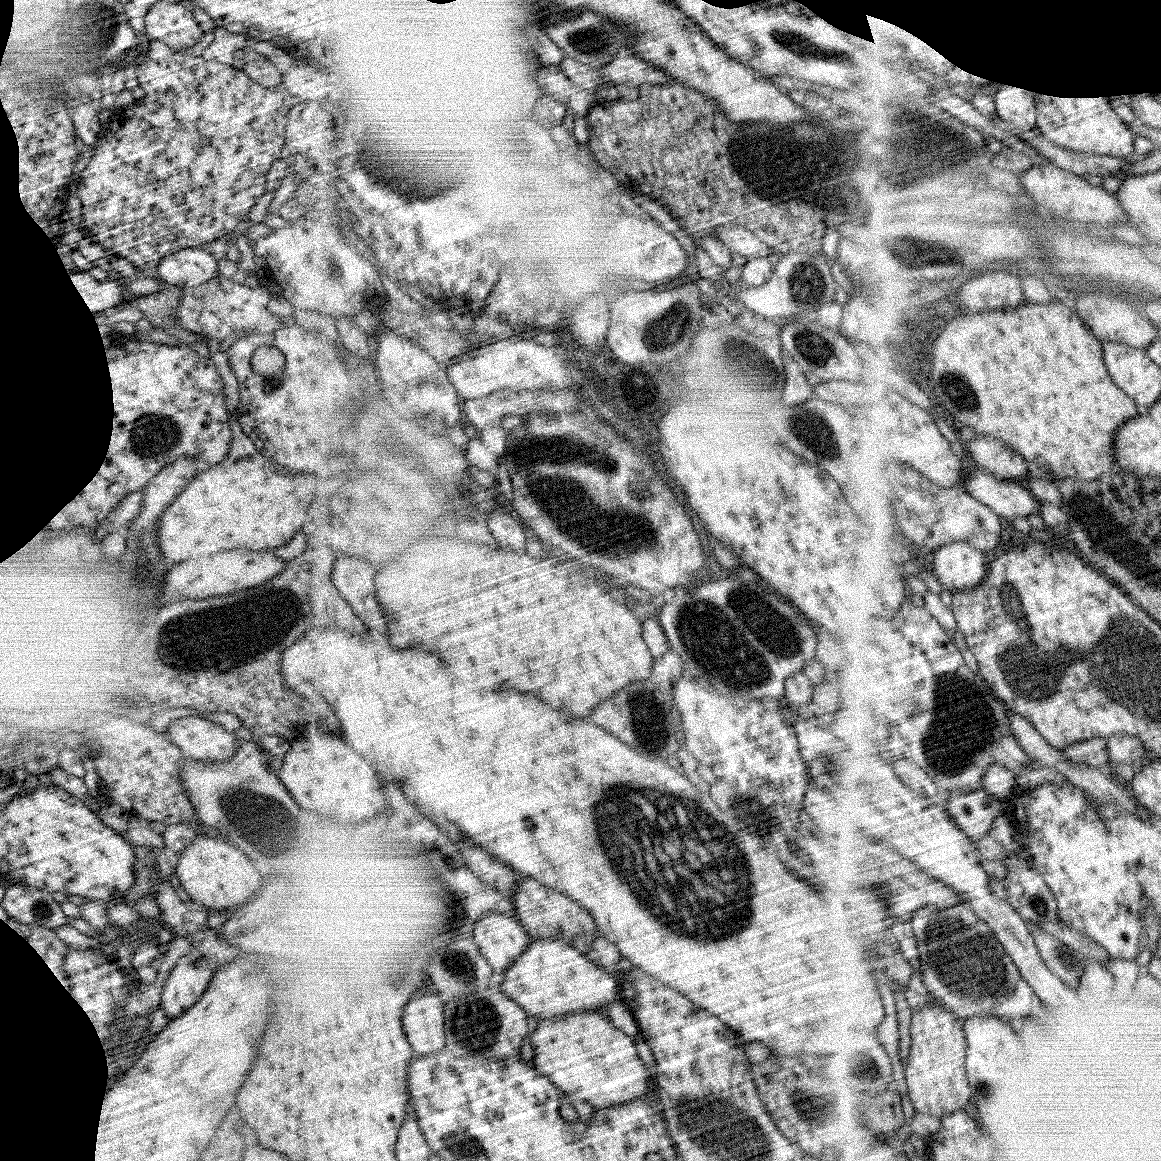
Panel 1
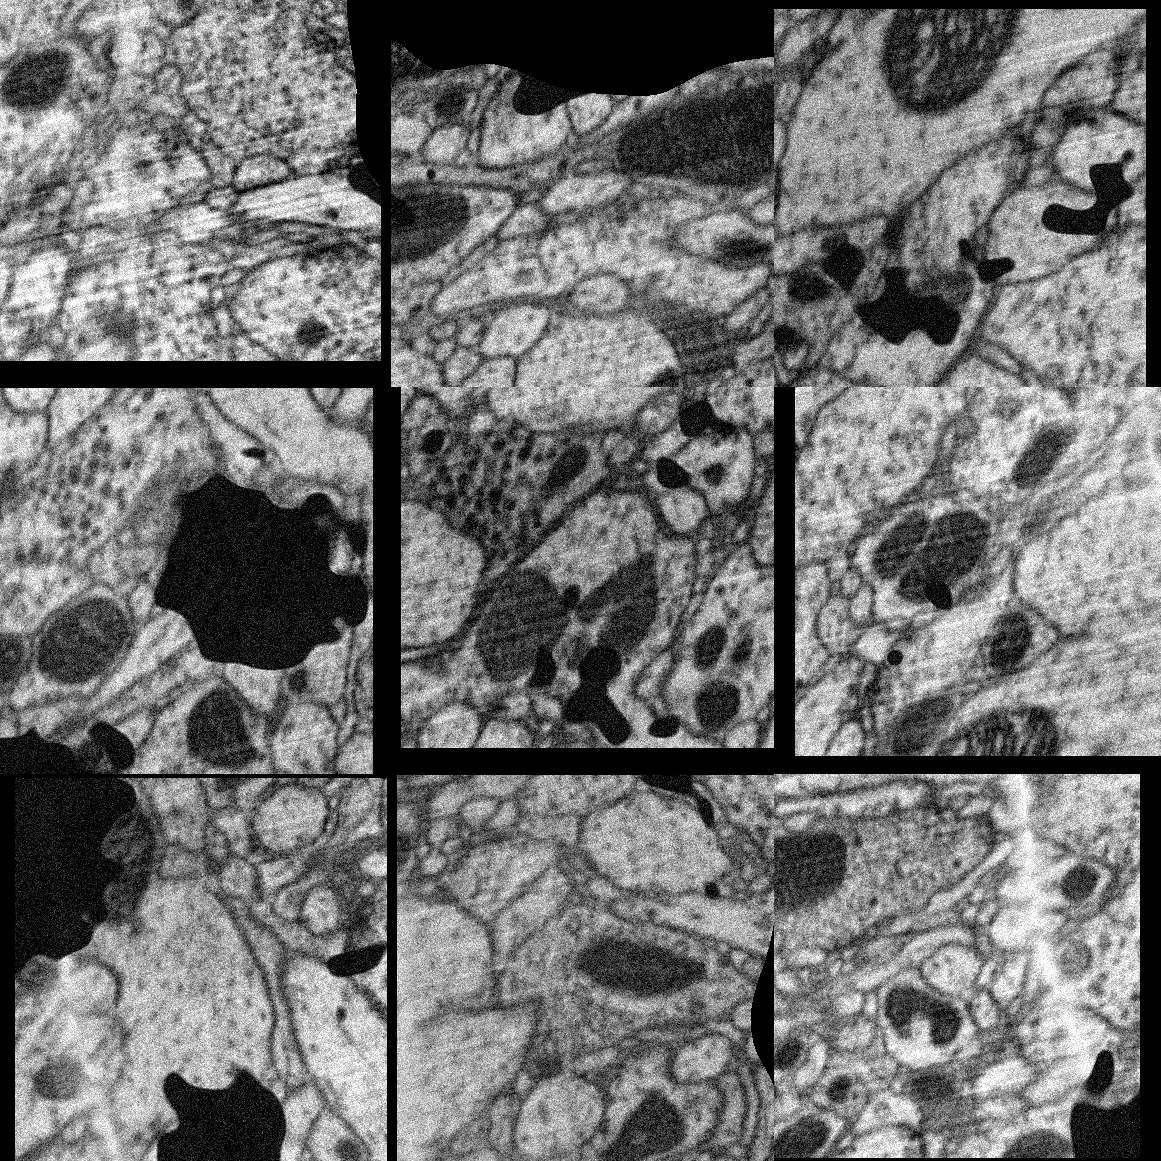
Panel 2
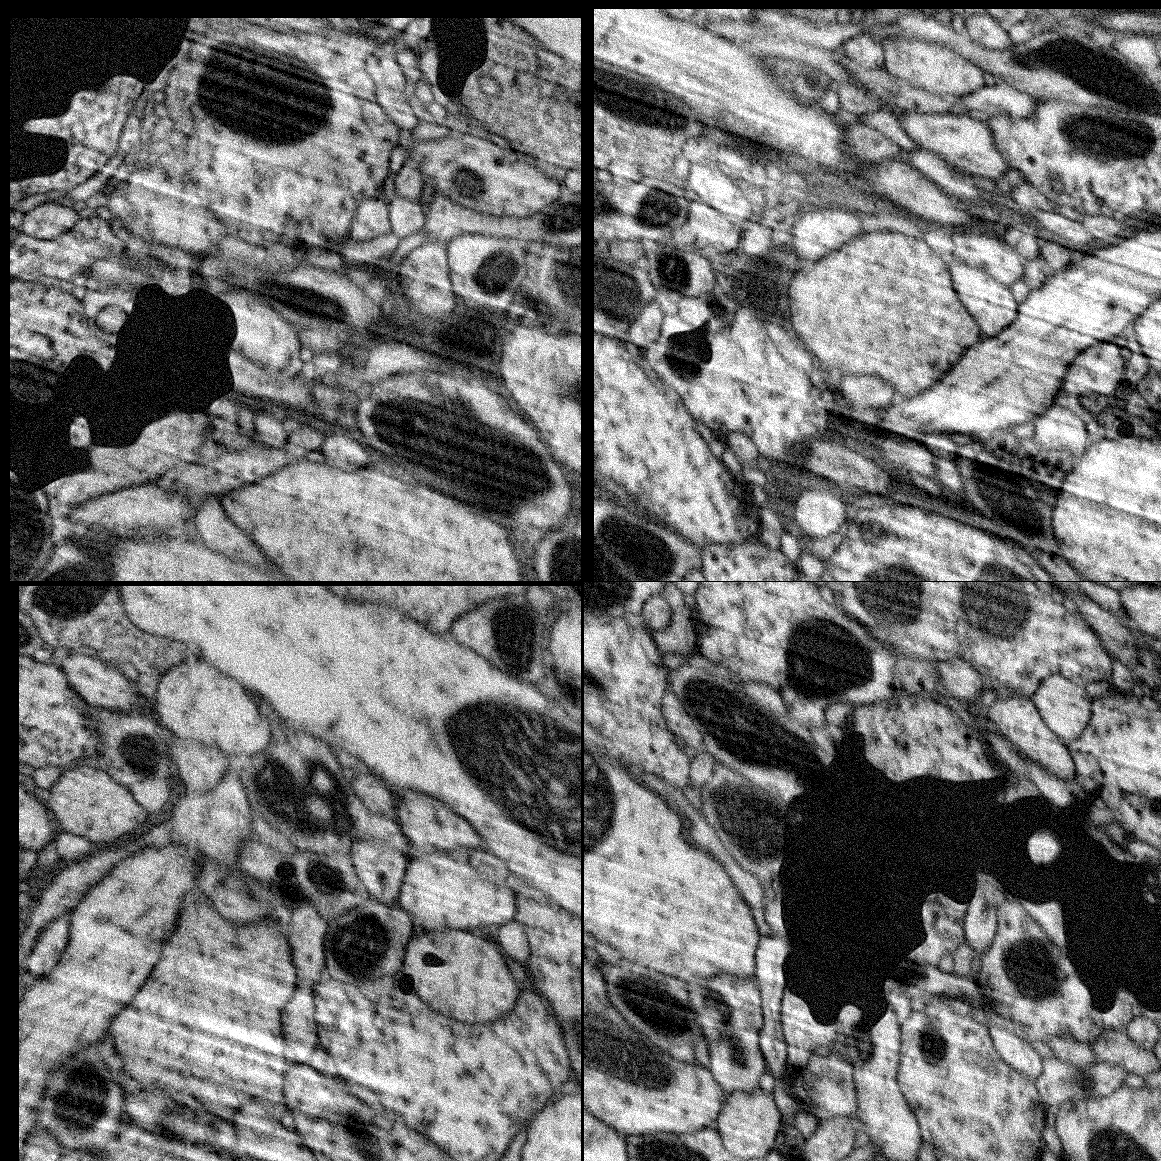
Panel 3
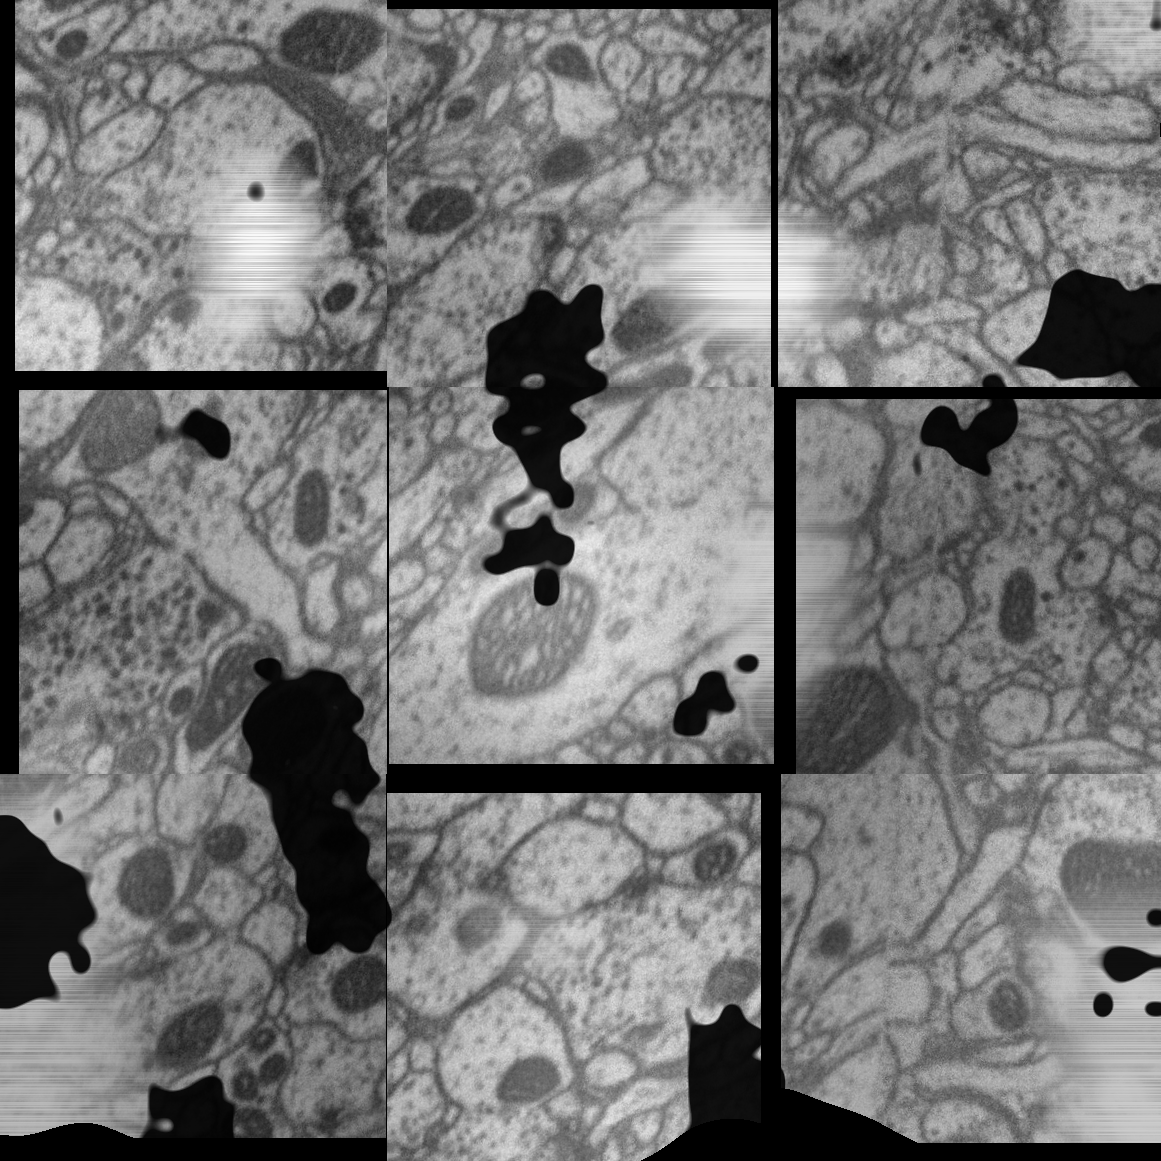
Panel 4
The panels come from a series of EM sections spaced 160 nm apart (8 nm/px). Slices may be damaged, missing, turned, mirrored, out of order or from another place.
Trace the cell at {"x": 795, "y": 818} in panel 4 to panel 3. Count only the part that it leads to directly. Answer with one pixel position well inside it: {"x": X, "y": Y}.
{"x": 307, "y": 929}

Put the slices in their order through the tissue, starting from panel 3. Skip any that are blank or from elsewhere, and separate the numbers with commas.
3, 1, 2, 4

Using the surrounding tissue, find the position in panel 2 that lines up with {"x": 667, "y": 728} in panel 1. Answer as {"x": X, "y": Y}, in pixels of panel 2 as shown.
{"x": 995, "y": 649}

